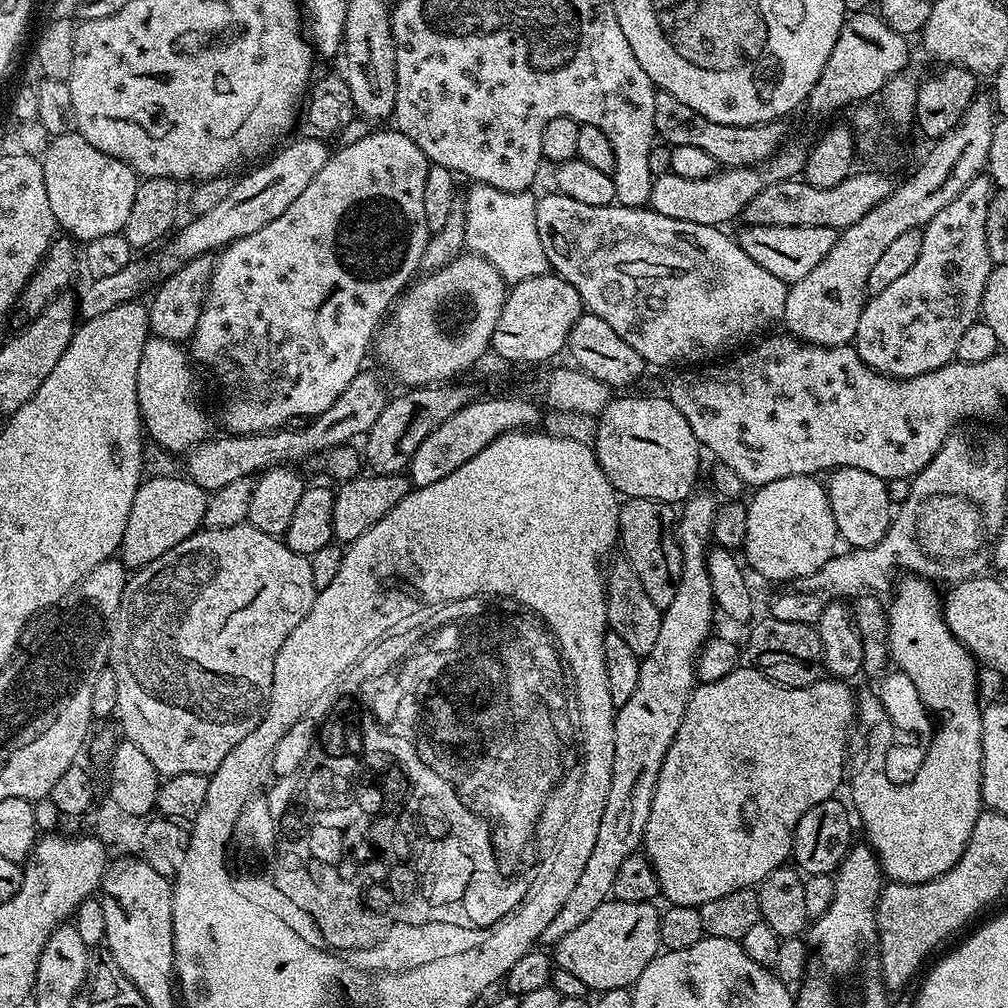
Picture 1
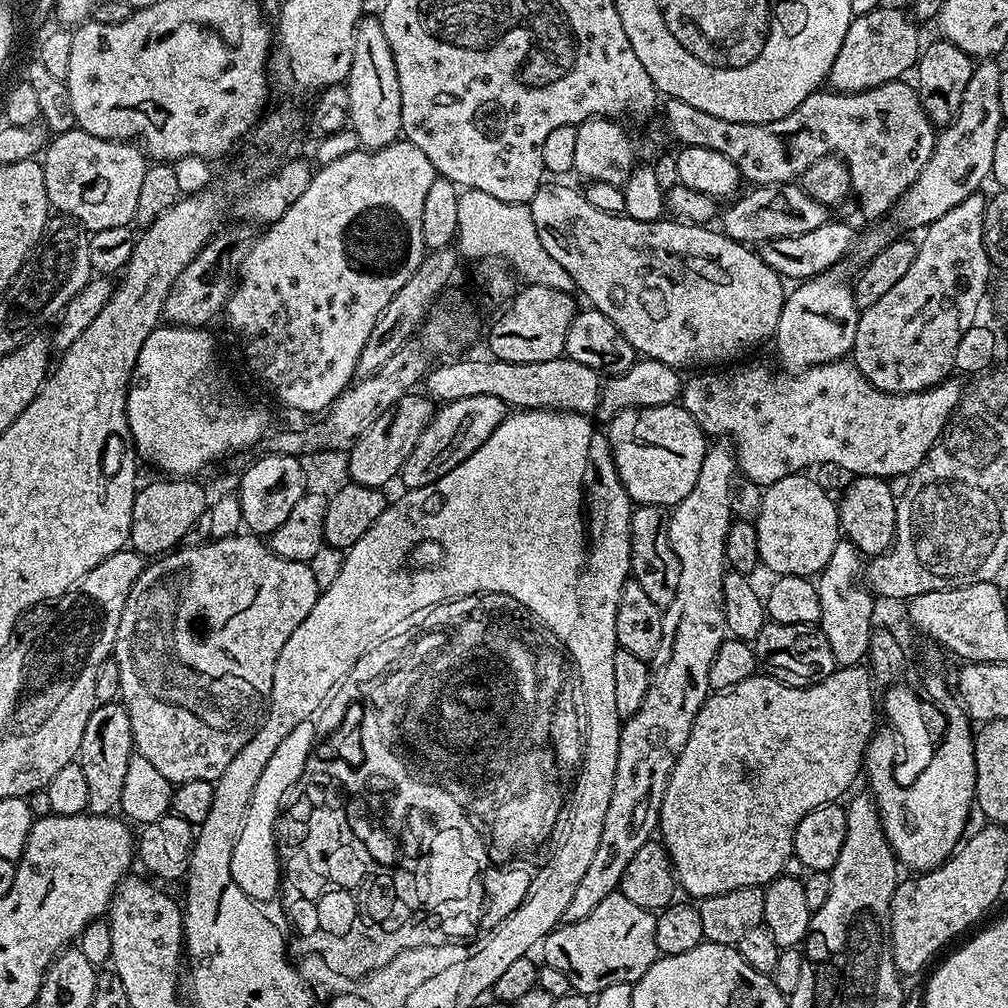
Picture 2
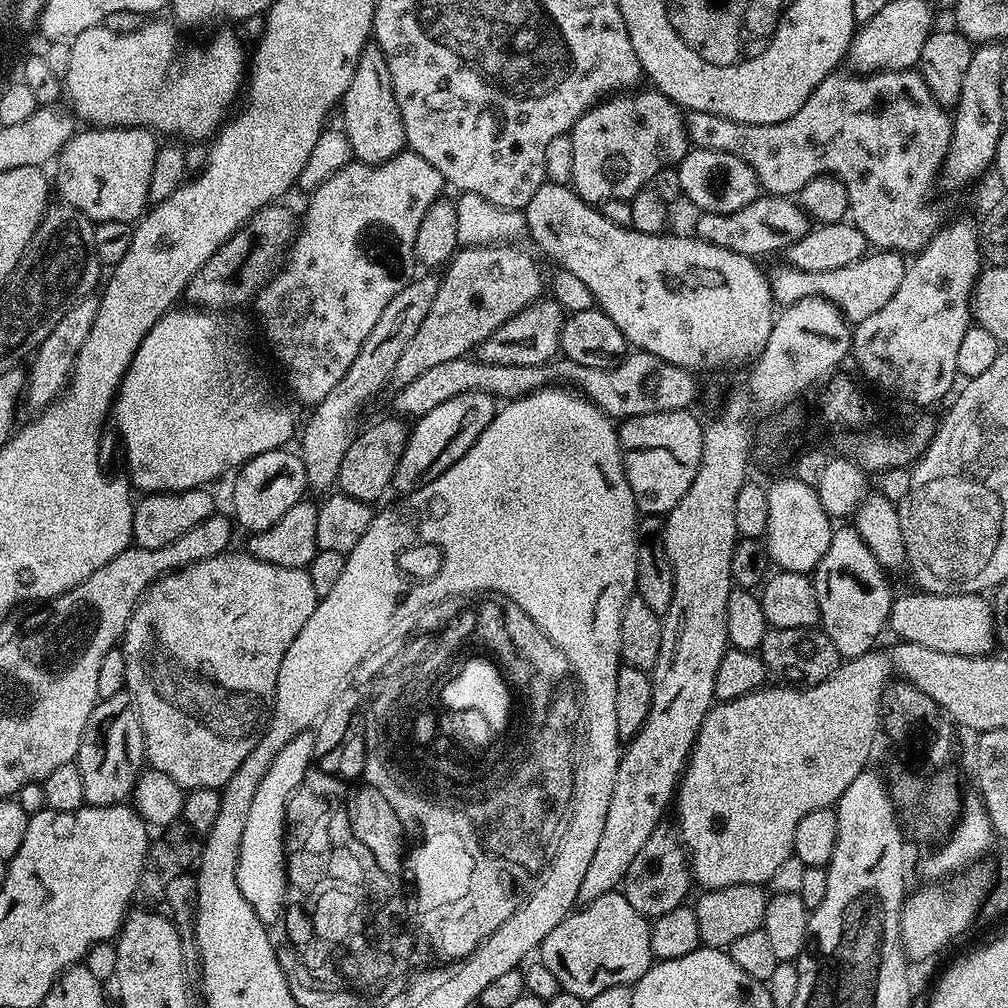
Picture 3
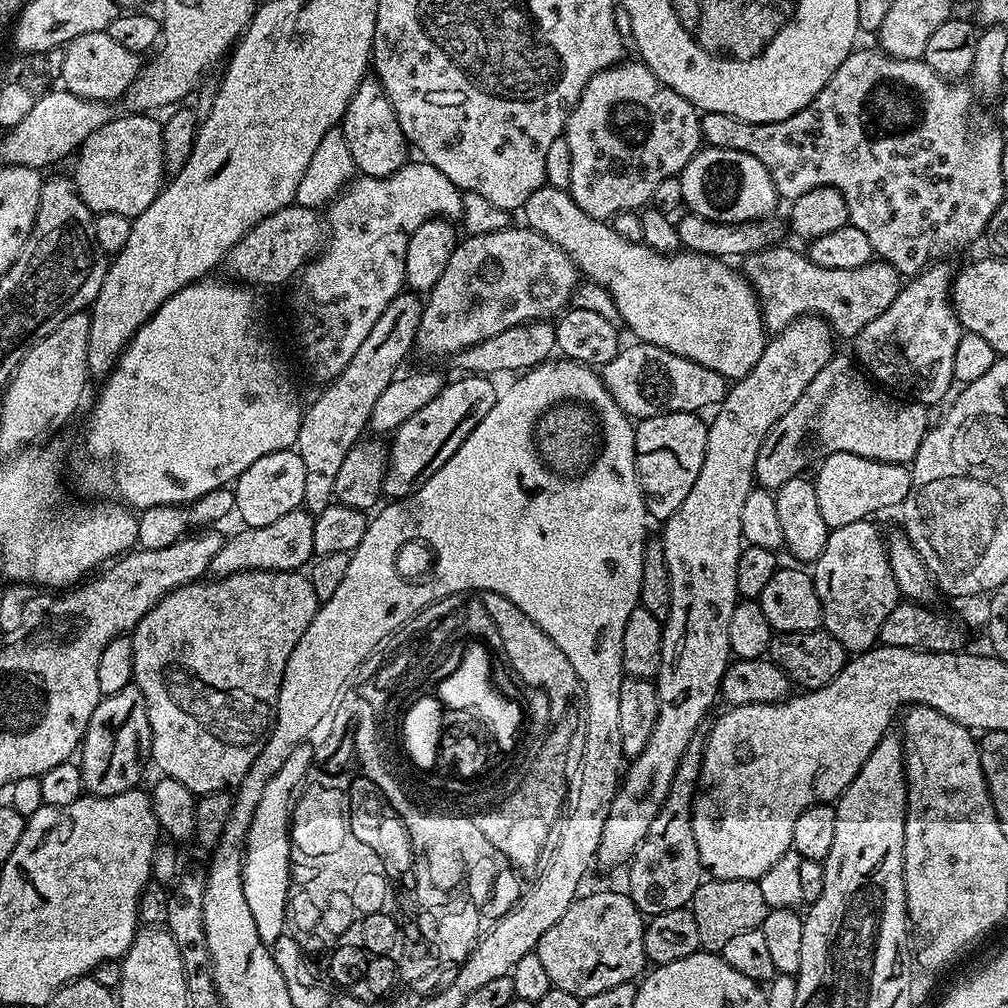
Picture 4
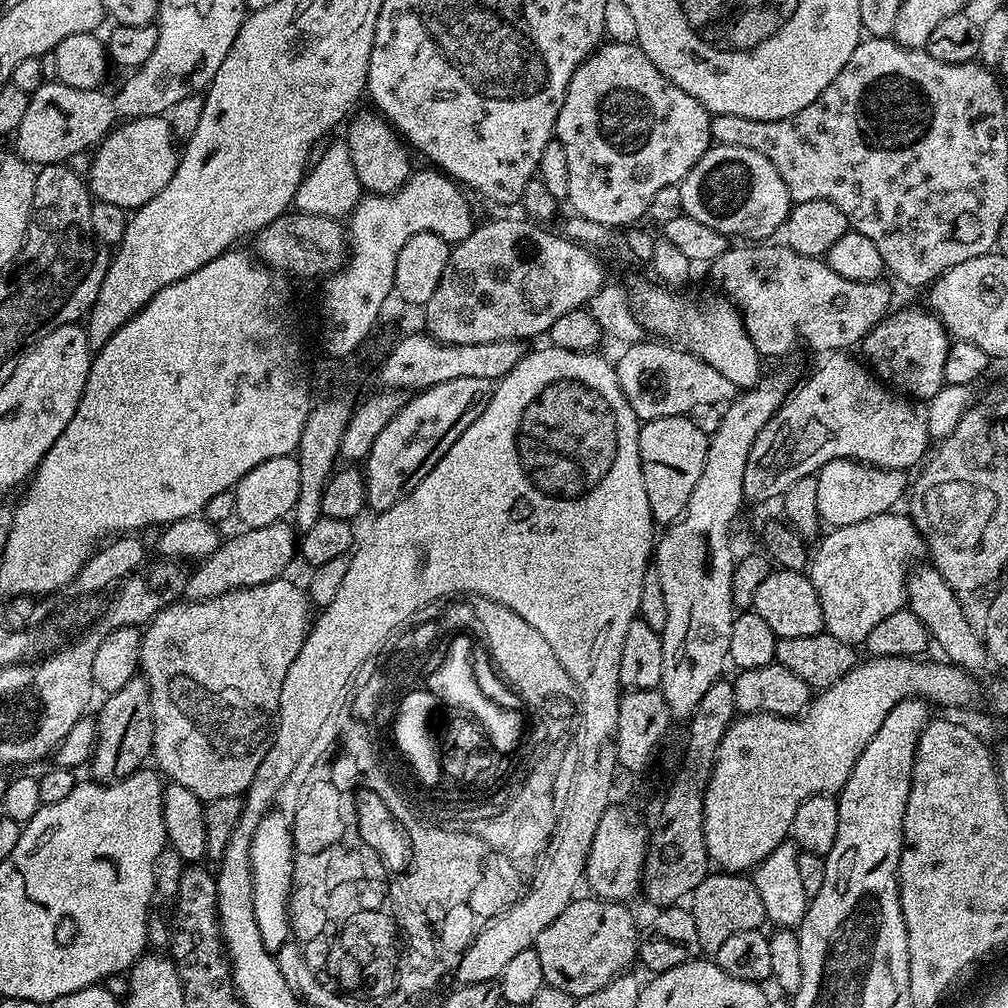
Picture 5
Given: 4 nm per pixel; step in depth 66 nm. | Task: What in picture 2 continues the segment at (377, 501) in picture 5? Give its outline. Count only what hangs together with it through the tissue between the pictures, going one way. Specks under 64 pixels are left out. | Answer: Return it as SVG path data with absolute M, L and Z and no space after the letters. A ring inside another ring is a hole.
M478 394L478 398L447 401L433 416L430 426L426 426L422 438L418 438L418 446L414 446L410 458L406 458L398 477L399 483L404 483L403 487L410 489L438 482L442 474L450 474L454 466L466 462L466 458L470 458L470 454L474 454L474 450L478 450L478 446L482 446L490 434L494 434L509 412L508 405L486 394Z

